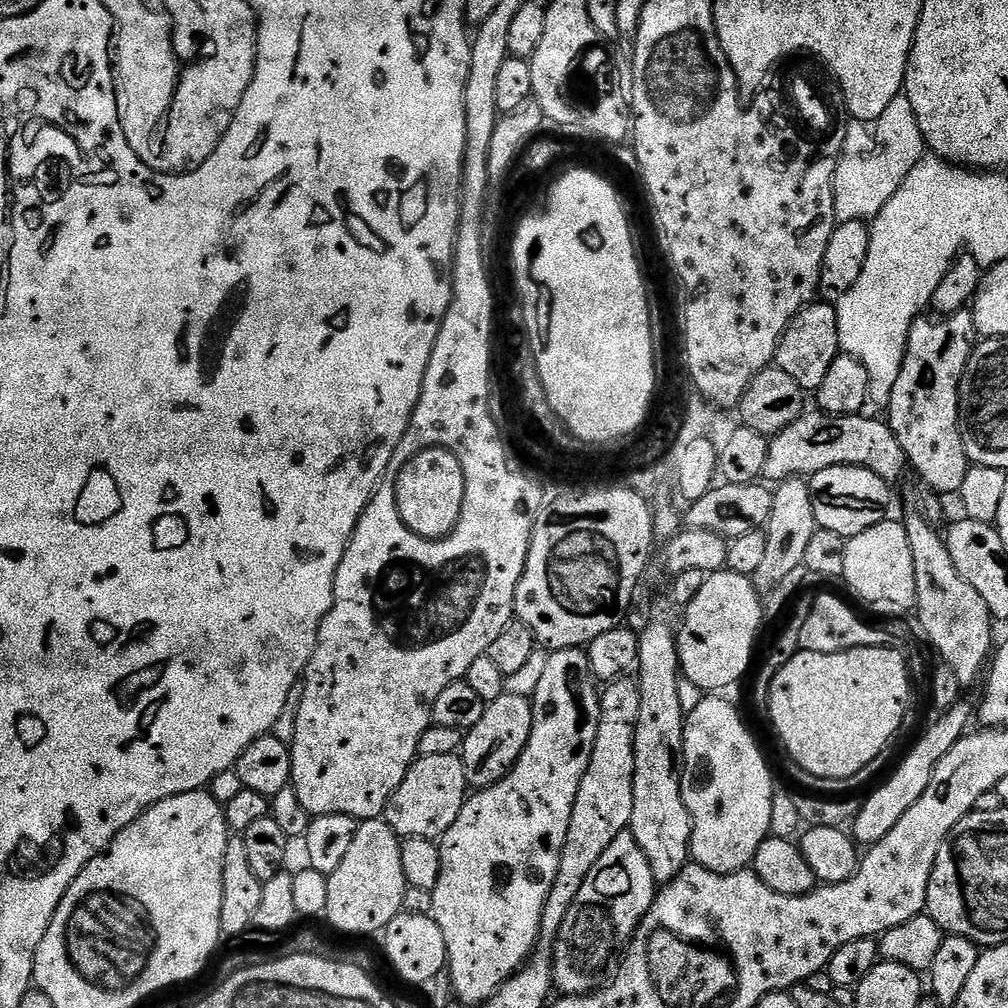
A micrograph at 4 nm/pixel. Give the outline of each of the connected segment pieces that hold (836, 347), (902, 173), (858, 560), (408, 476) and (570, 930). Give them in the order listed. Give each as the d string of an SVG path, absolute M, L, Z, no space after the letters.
M813 302L803 308L792 320L792 325L785 330L774 364L790 374L805 393L812 394L818 386L822 386L834 358L839 355L841 351L836 309L828 302Z
M901 94L894 98L894 102L890 102L890 106L886 106L886 110L882 110L882 114L878 114L878 118L873 120L852 120L851 123L844 128L844 145L840 151L840 158L836 162L836 173L832 179L832 189L834 190L834 202L837 206L844 204L873 204L879 206L890 202L890 198L894 198L894 194L898 190L898 186L902 186L902 182L906 182L906 174L910 174L910 170L914 170L914 166L919 160L925 159L926 145L922 138L922 130L918 130L918 122L914 118L914 106L910 106L907 96Z
M889 518L878 522L878 526L870 526L870 530L862 530L862 534L857 536L847 537L844 546L844 575L842 577L843 583L848 583L848 588L861 600L864 604L881 604L884 608L893 608L896 612L911 613L916 606L916 583L914 582L914 558L910 554L910 540L906 538L906 530L903 523L899 519Z
M424 448L399 472L395 486L400 520L424 540L438 540L456 528L465 501L465 474L459 456L447 448Z
M630 830L618 834L618 838L614 838L610 846L606 846L602 858L594 862L594 870L586 874L586 882L582 882L578 898L574 898L570 910L566 910L562 930L558 930L556 944L552 947L553 985L565 996L589 996L591 992L605 987L608 981L615 980L620 962L628 951L628 943L632 941L636 927L656 901L657 891L658 882L650 870L650 862L646 862L646 854L642 854L642 846L638 846L634 834Z

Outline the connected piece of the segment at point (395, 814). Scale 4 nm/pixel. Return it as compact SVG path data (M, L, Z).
M441 754L435 758L420 756L413 760L406 778L402 778L398 790L389 798L382 819L401 838L439 841L446 830L454 826L454 818L458 818L469 792L464 761L459 755Z

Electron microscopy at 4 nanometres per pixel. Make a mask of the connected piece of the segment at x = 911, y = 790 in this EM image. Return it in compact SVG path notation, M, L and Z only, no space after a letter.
M964 703L953 704L941 715L944 717L937 724L930 725L925 730L924 737L909 750L908 757L893 770L892 777L868 801L863 801L859 805L859 812L856 813L850 824L850 835L857 845L871 846L882 842L882 838L886 838L886 834L890 834L890 830L894 830L894 826L898 826L902 814L906 814L906 810L910 810L910 806L914 806L914 802L918 802L918 798L922 798L922 794L926 794L926 786L930 786L930 778L934 774L938 762L942 762L942 758L946 758L949 750L969 731L968 723L974 720L973 705L971 708L970 705Z

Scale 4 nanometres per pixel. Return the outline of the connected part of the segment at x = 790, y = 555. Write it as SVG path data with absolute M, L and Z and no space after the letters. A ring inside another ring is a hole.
M800 478L783 481L772 494L772 509L766 525L766 555L758 565L758 570L754 570L750 577L752 585L758 590L770 590L778 586L778 582L782 582L786 574L801 568L806 545L809 544L810 538L814 538L816 530L814 506L810 502L807 483Z

